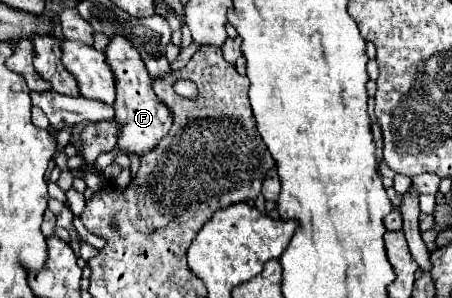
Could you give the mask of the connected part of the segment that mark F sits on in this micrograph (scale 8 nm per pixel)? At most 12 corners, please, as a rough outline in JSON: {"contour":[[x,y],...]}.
{"contour":[[110,39],[116,71],[118,143],[118,155],[146,155],[172,129],[172,111],[152,89],[140,53]]}

